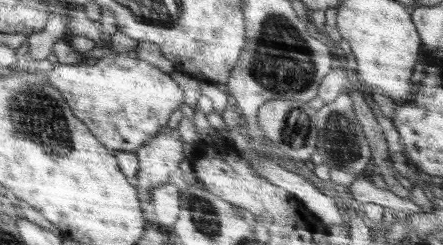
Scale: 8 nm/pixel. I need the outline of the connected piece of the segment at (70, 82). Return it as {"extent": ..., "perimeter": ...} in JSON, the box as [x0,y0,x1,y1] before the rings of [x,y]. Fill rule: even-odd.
{"extent":[47,53,185,153],"perimeter":[[[110,53],[96,64],[60,64],[47,71],[48,81],[63,95],[70,110],[107,150],[134,153],[168,126],[171,113],[181,109],[185,94],[177,82],[146,60]]]}

